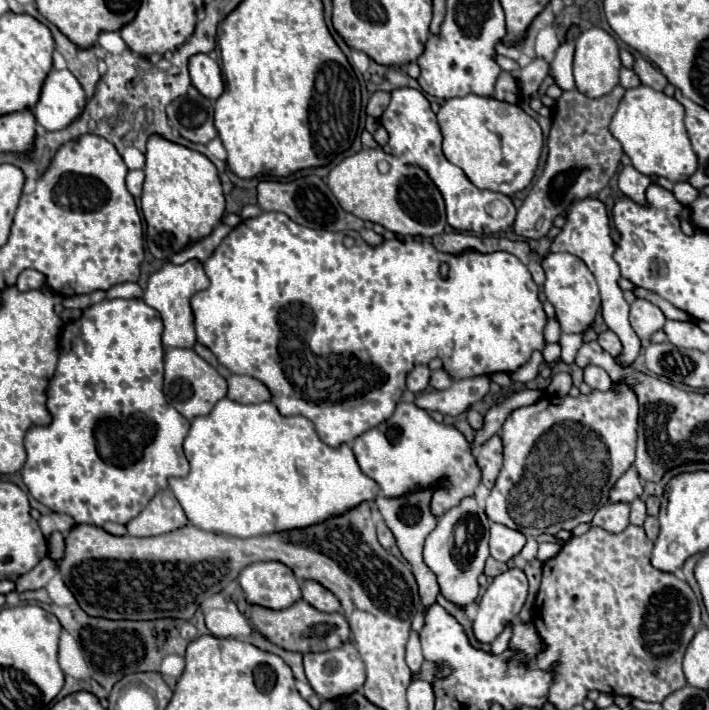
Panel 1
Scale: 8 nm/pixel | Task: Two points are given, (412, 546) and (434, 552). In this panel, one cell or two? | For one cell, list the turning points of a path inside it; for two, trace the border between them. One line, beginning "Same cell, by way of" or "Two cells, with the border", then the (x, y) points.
Two cells, with the border (438, 517), (436, 528), (426, 537), (424, 543), (423, 558), (425, 564), (427, 564), (427, 566), (436, 574), (436, 579), (440, 586), (440, 593)

